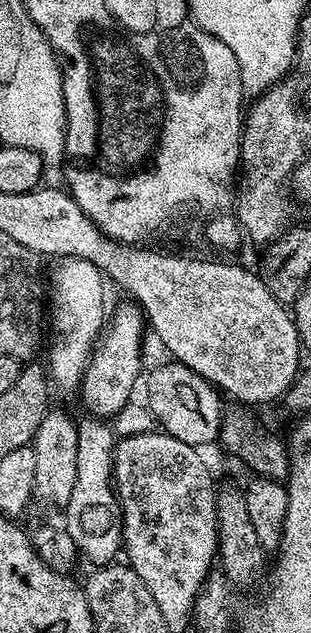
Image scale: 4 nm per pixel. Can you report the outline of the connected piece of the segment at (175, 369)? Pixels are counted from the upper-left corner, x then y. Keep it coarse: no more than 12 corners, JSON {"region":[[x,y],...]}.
{"region":[[180,362],[147,371],[161,431],[197,448],[219,439],[222,394]]}

